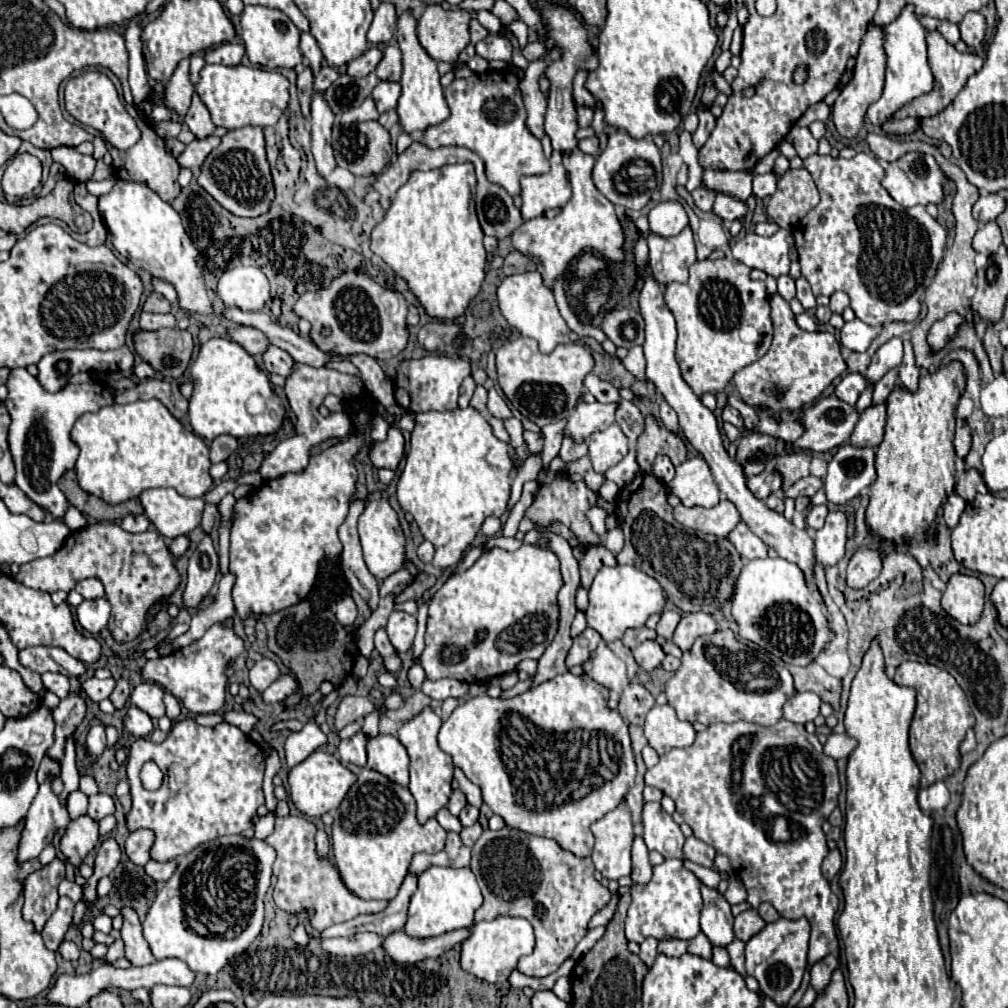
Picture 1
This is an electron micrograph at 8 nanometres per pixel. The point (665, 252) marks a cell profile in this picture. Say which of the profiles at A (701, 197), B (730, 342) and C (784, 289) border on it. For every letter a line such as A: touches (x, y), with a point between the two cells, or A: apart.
A: apart
B: touches (686, 280)
C: apart

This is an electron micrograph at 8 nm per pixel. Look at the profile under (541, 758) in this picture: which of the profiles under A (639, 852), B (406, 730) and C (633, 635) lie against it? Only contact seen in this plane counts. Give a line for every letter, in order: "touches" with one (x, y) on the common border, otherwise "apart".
A: apart
B: touches (441, 748)
C: apart

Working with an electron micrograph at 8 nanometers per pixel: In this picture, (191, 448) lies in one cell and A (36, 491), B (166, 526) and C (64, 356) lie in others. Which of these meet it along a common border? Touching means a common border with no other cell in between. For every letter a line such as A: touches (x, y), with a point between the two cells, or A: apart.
A: touches (73, 427)
B: touches (170, 487)
C: apart

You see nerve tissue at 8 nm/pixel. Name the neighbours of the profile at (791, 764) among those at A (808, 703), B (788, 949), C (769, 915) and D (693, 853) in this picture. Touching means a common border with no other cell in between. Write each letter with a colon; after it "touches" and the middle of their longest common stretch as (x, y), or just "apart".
A: touches (792, 722)
B: touches (810, 931)
C: touches (771, 904)
D: touches (706, 842)

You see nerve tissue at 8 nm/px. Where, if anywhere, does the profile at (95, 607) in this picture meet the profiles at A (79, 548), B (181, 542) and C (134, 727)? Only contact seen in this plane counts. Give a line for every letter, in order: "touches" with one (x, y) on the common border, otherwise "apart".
A: touches (110, 610)
B: apart
C: apart

